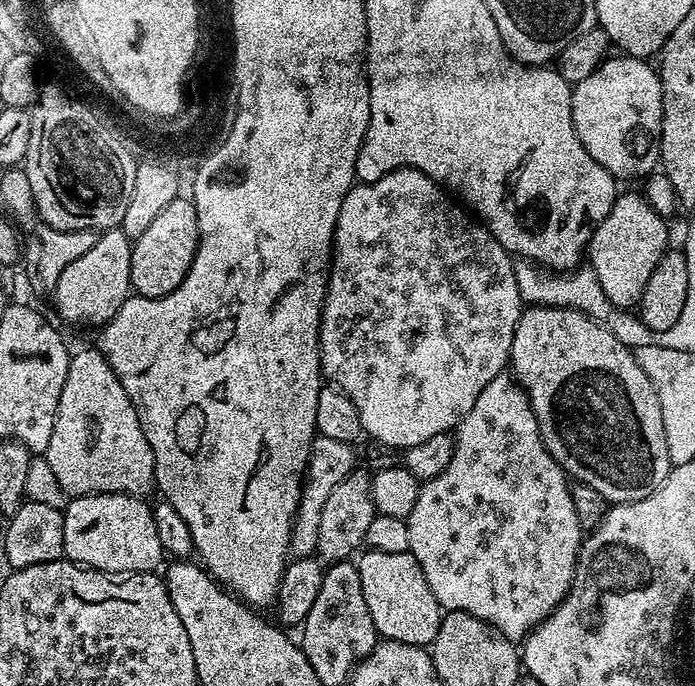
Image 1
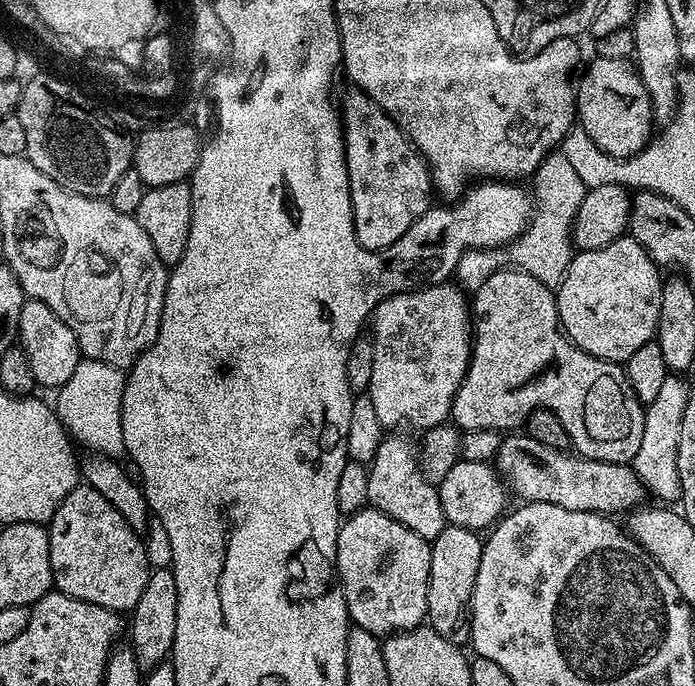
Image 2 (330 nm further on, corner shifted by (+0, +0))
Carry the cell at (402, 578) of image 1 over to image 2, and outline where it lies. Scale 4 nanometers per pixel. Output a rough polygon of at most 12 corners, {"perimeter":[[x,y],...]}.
{"perimeter":[[365,506],[341,523],[349,621],[381,638],[428,614],[429,541]]}

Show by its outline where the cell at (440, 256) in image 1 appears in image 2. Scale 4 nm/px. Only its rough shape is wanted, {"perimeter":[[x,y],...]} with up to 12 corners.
{"perimeter":[[452,282],[370,316],[367,396],[386,430],[443,425],[472,357]]}

